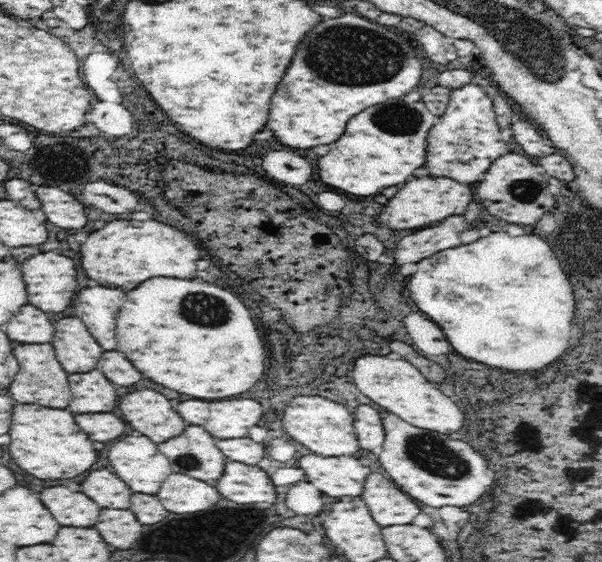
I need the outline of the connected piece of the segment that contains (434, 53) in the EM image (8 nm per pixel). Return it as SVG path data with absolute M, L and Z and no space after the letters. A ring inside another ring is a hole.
M426 25L426 27L418 29L416 37L418 37L418 41L422 43L422 47L424 47L424 51L426 51L426 57L432 59L432 63L448 65L450 61L458 59L458 53L456 53L456 49L454 49L454 41L456 41L456 39L442 35L438 29Z

